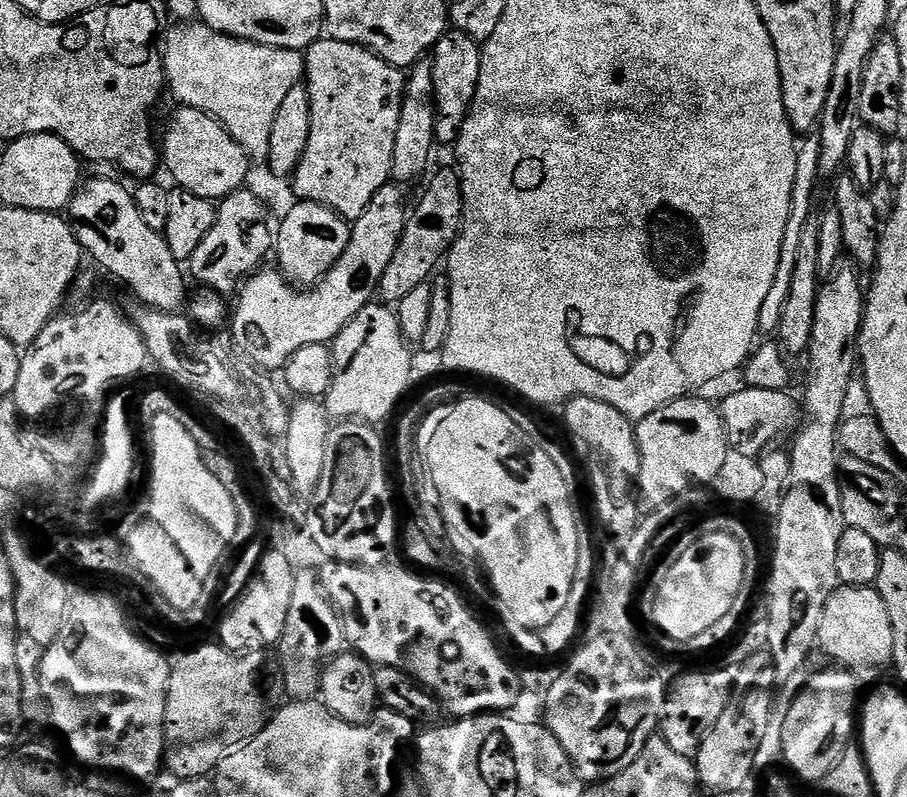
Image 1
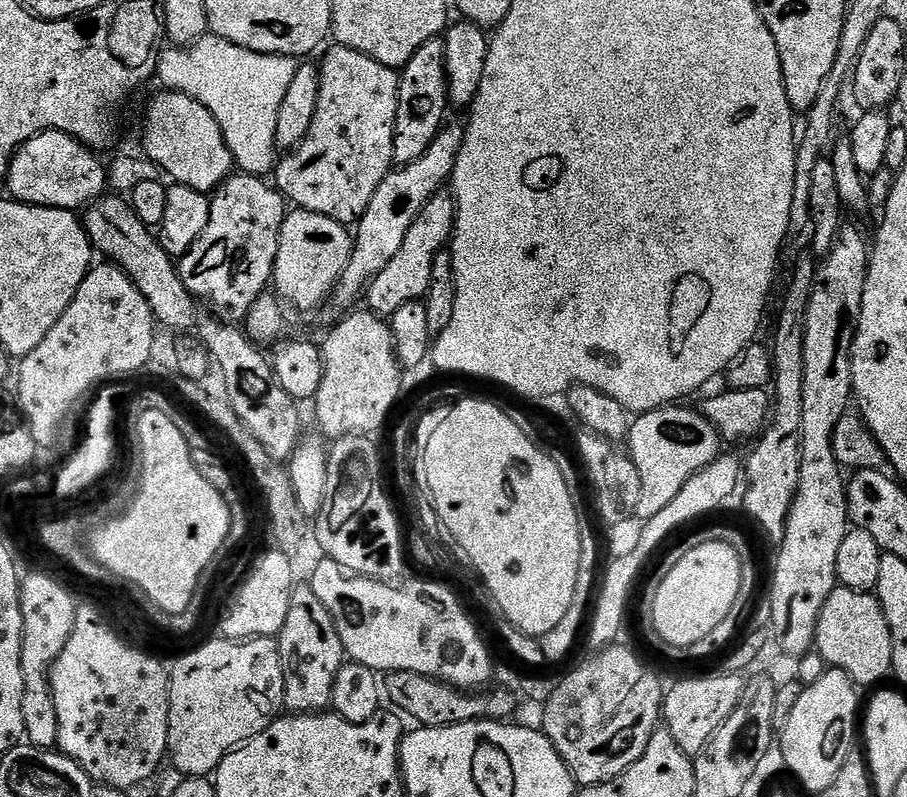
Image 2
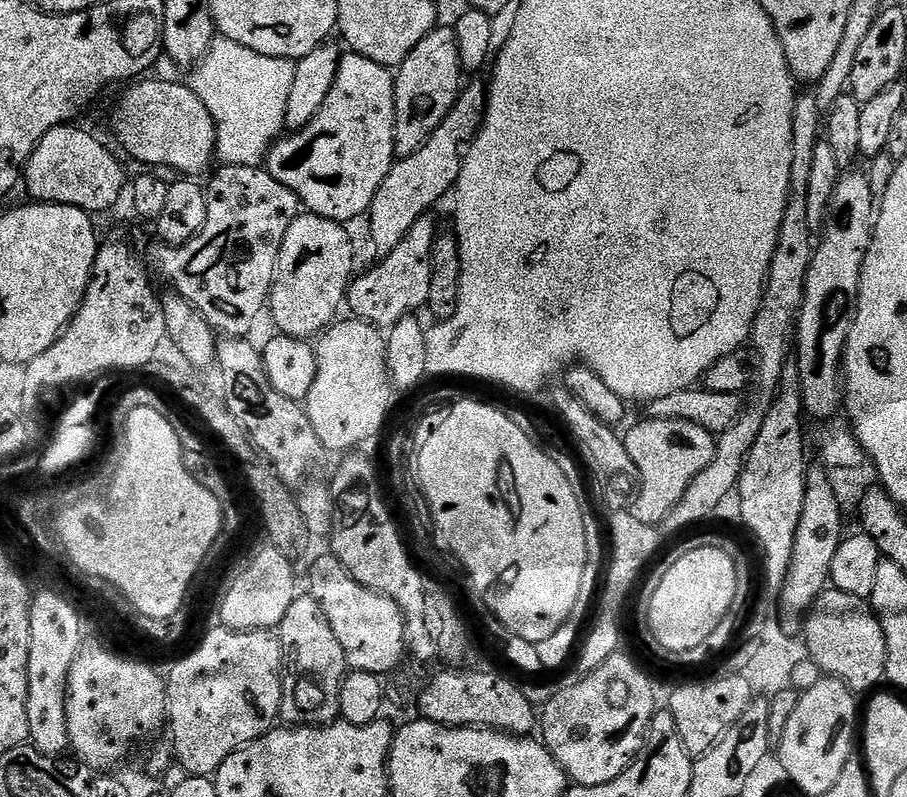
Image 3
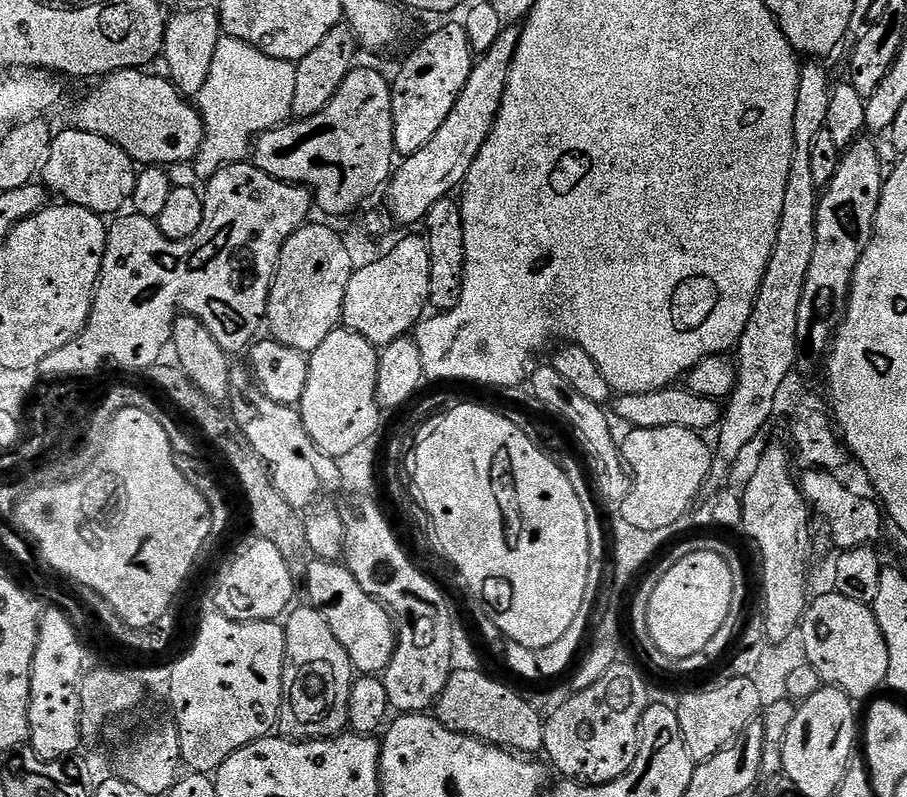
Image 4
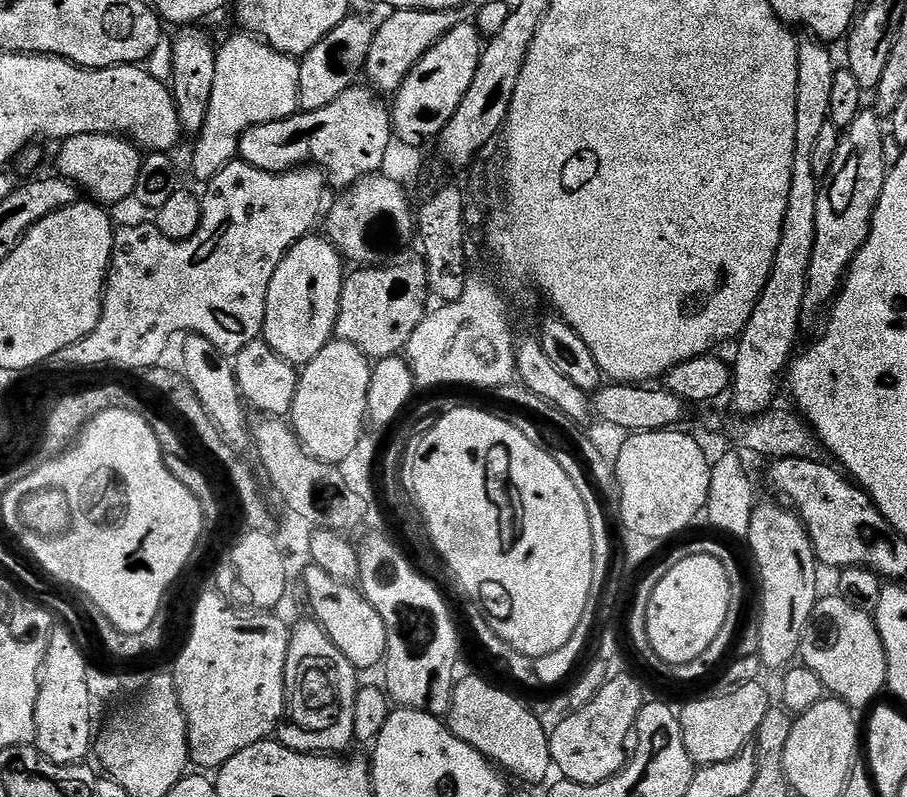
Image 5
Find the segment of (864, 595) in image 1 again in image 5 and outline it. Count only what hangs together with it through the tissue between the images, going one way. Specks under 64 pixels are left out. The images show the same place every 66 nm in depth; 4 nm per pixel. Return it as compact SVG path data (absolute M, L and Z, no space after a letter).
M831 594L825 598L817 599L816 609L812 611L812 620L806 626L804 637L800 640L800 655L803 667L814 670L818 678L822 678L825 689L835 699L847 704L853 710L867 709L875 705L880 696L880 691L885 691L888 682L888 663L886 650L882 646L882 638L876 629L873 613L858 610L858 606L850 606L838 594Z

